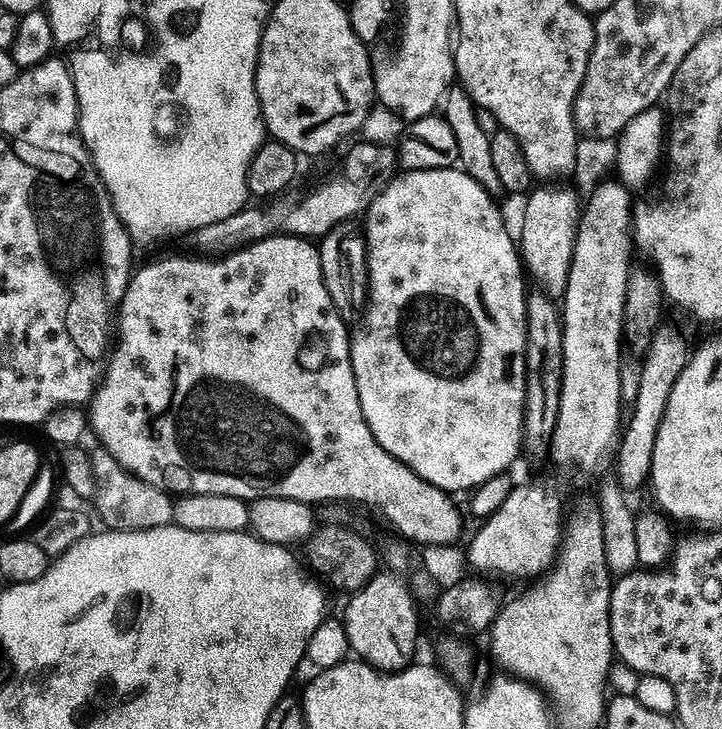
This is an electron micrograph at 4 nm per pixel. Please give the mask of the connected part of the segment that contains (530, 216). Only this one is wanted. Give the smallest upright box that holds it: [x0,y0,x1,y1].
[518,187,582,298]

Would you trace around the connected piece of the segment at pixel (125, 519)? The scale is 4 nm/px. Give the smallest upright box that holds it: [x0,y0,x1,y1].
[90,446,173,532]

